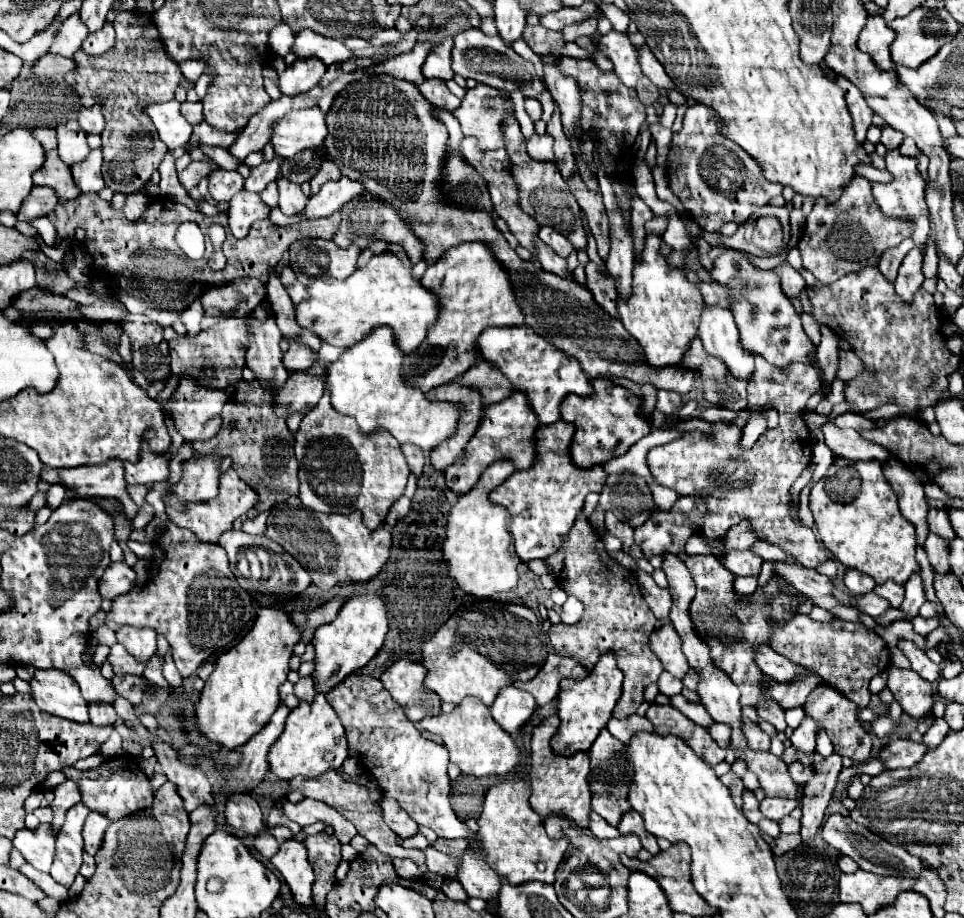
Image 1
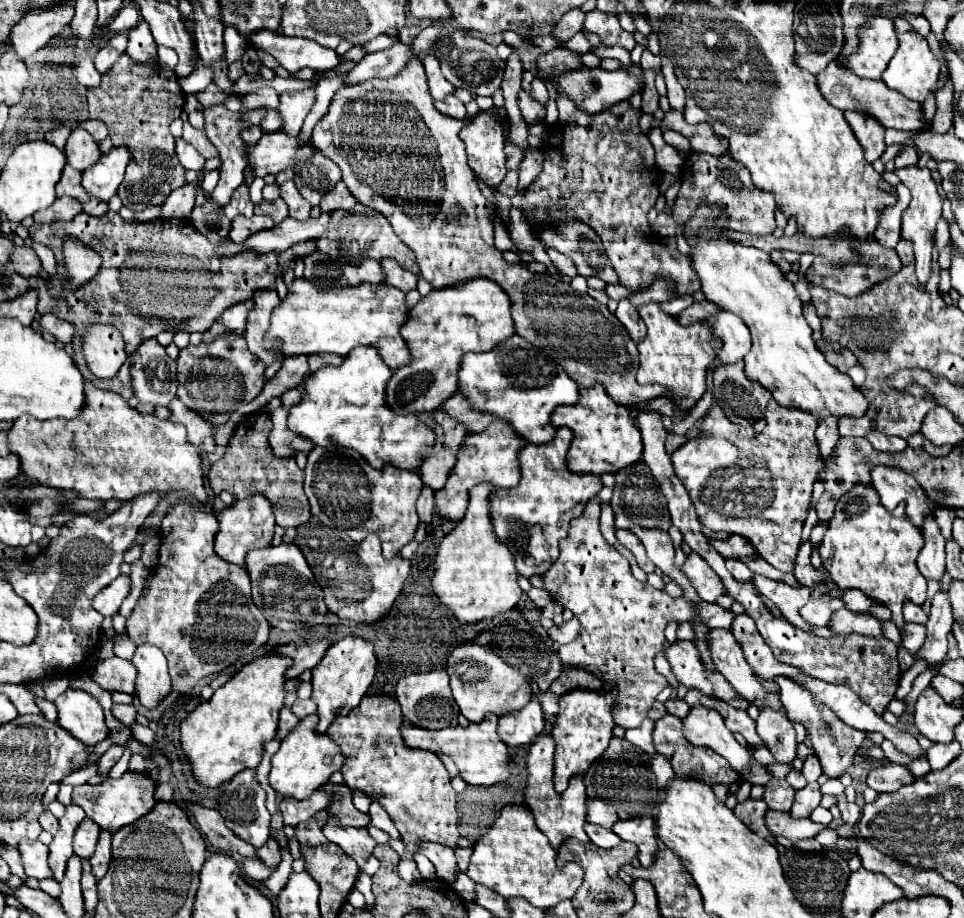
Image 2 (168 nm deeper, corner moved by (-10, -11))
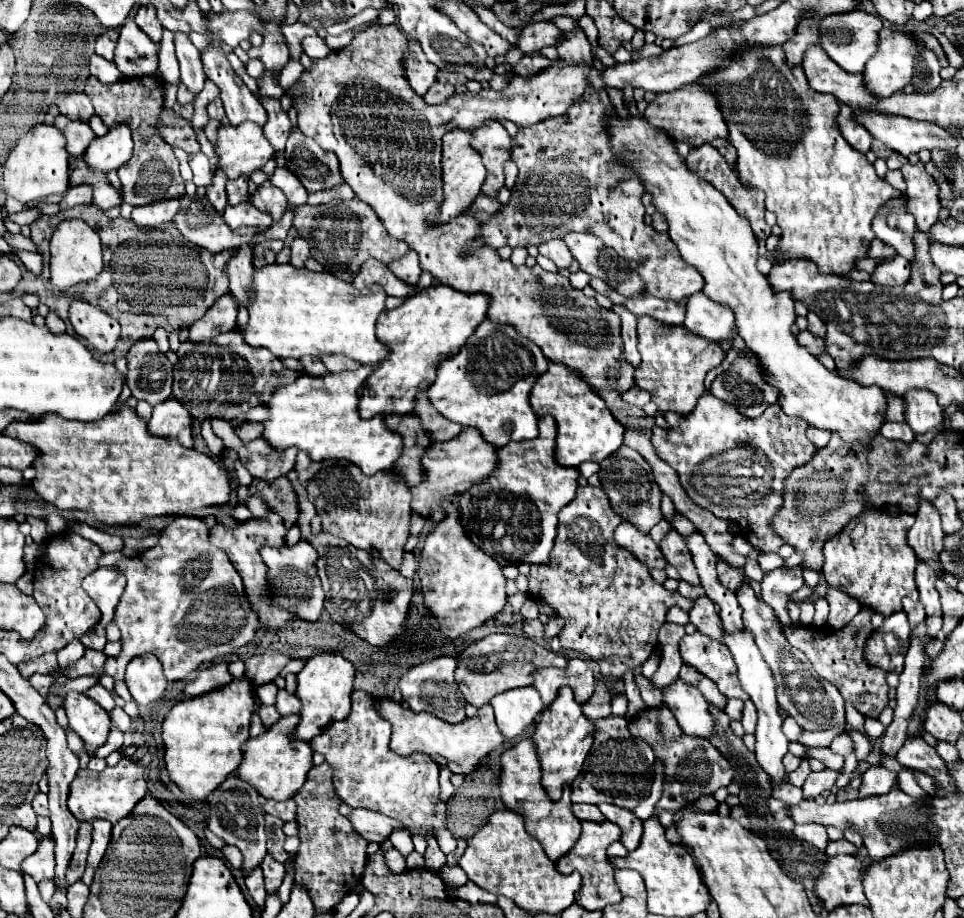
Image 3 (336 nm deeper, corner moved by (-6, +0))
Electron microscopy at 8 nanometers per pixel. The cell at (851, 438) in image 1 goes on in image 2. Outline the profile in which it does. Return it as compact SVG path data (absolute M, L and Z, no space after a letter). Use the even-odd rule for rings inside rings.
M875 466L871 472L873 486L881 496L883 506L897 506L899 502L907 504L907 516L915 528L921 530L925 518L933 516L933 508L927 502L925 492L919 488L919 482L907 472L899 472L897 468Z

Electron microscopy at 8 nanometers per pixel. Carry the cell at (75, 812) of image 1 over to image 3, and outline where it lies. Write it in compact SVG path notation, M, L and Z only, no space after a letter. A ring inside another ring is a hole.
M81 823L79 825L79 831L77 831L77 853L89 849L89 845L91 845L91 831L93 831L91 823Z

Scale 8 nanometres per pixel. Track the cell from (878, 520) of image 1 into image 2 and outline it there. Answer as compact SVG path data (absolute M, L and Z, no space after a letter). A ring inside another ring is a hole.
M859 484L837 502L835 516L829 520L825 540L819 548L819 556L821 556L821 564L827 570L831 582L835 582L841 590L857 588L857 590L865 592L865 596L869 596L871 600L885 604L891 610L891 621L901 630L904 624L903 614L901 614L903 602L909 600L915 604L923 604L927 598L927 580L923 580L923 576L919 576L919 570L915 564L921 548L923 548L923 536L909 522L909 518L905 514L905 504L899 504L893 512L889 512L879 502L879 494L871 486Z

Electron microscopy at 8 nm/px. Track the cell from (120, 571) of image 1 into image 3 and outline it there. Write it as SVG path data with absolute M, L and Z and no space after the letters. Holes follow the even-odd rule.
M101 567L83 579L83 589L103 613L101 619L103 627L107 627L107 623L113 619L113 611L119 603L123 587L125 587L125 577L115 567Z

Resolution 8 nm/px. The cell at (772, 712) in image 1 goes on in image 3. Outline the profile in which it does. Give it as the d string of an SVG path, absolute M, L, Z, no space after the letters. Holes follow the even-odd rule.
M699 597L689 611L689 621L697 627L699 633L723 643L723 627L721 627L721 617L713 607L713 601L709 597Z

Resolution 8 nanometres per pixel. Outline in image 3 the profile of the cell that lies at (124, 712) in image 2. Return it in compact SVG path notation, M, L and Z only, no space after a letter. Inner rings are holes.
M93 685L89 691L87 691L87 697L93 697L105 711L111 711L115 707L115 699L111 695L111 691L107 691L103 685Z

